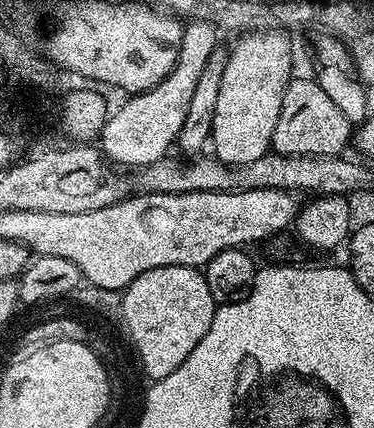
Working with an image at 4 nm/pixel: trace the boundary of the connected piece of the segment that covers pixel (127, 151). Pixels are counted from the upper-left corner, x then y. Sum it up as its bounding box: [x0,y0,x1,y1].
[99,17,219,169]

